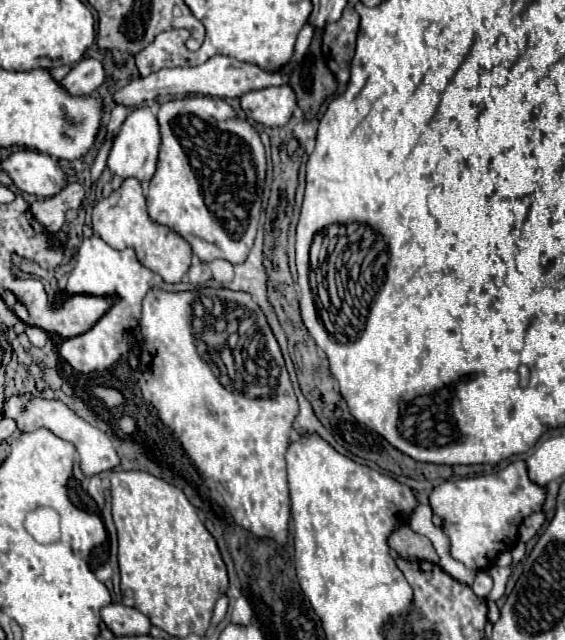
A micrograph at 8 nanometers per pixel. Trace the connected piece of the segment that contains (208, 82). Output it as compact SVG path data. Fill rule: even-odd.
M217 54L217 56L209 58L205 64L199 64L193 68L161 68L145 78L133 80L125 88L115 92L115 102L133 110L137 104L165 96L165 94L171 94L171 96L205 94L205 96L217 96L217 98L239 98L249 90L261 90L267 86L283 86L283 84L285 84L285 80L279 72L267 72L255 64L245 64L235 58Z

